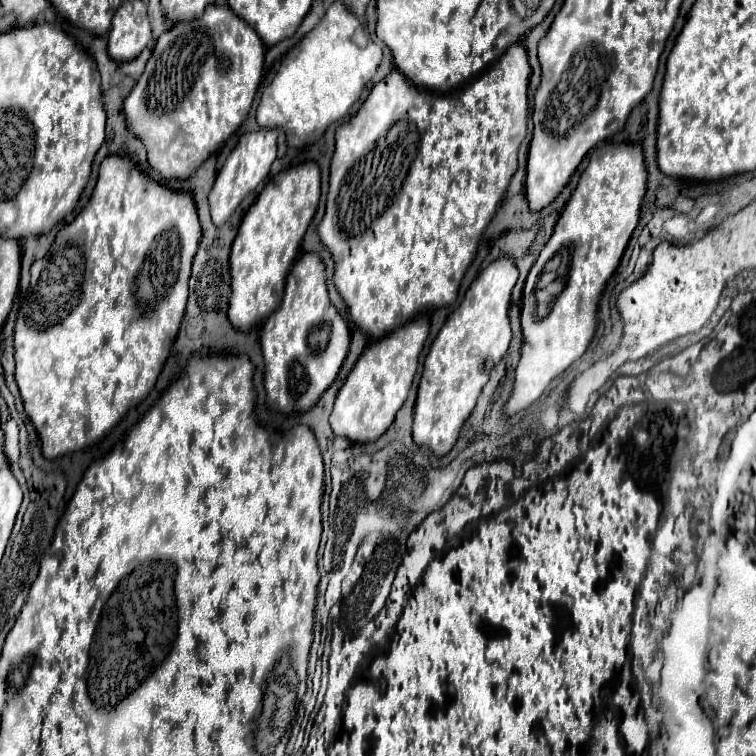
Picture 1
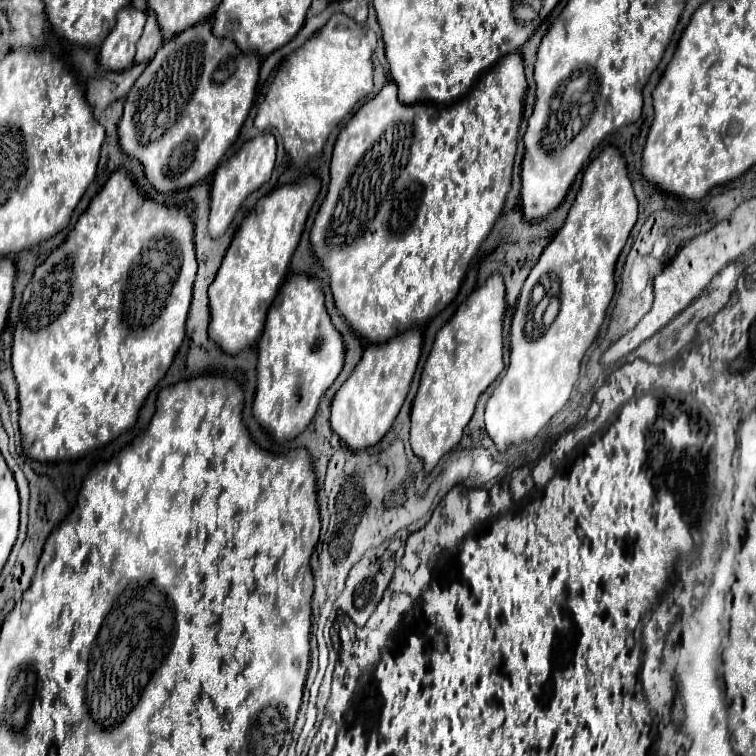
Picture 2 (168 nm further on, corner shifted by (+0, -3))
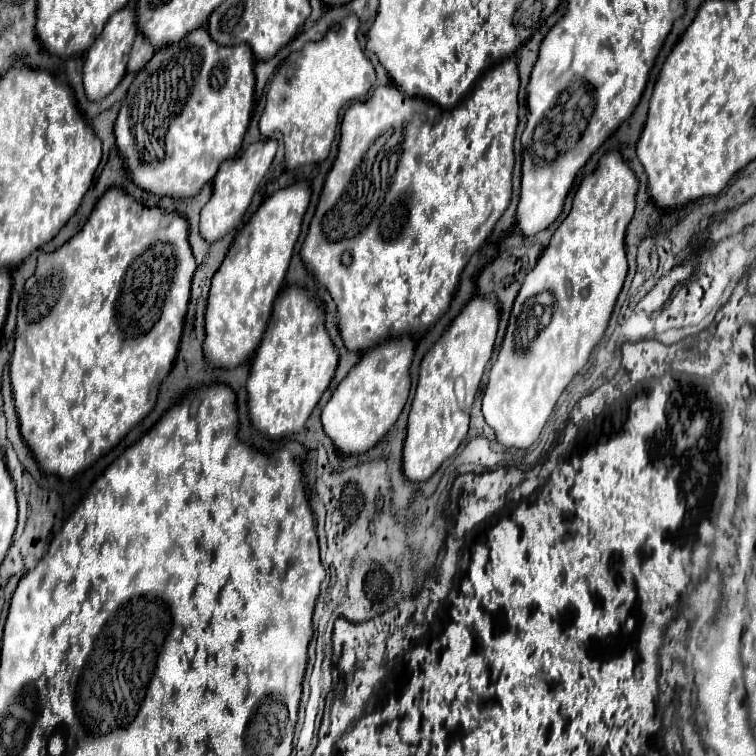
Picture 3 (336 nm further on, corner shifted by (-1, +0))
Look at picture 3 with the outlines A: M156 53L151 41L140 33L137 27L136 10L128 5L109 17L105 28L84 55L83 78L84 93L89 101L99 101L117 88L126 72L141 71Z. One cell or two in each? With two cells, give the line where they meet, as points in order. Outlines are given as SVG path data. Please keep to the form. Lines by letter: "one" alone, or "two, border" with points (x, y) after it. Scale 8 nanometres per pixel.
A: two, border (139, 32), (132, 42), (126, 62), (126, 71)

